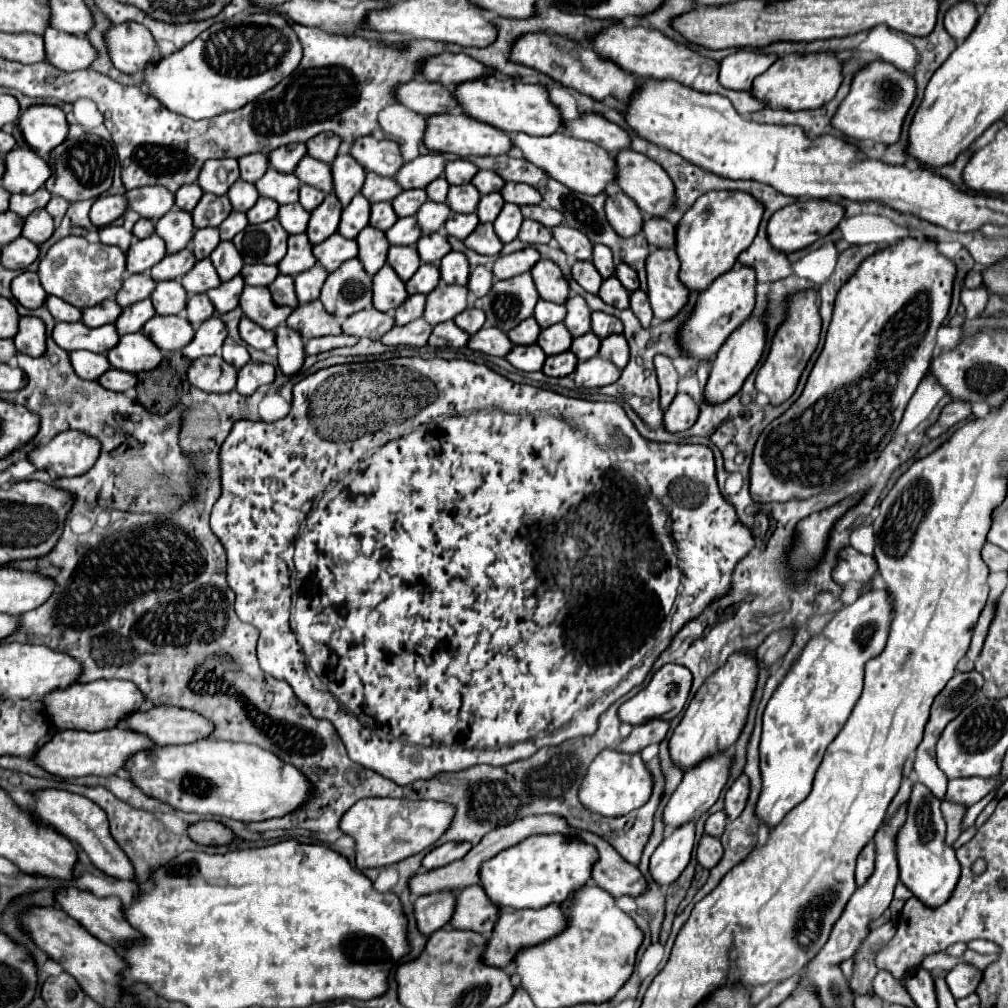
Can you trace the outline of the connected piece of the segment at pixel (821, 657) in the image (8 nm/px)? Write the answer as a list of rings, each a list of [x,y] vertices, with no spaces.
[[[869,588],[853,604],[843,606],[827,626],[813,636],[797,662],[789,668],[773,692],[763,714],[761,776],[763,790],[757,802],[757,816],[773,828],[791,806],[801,804],[813,786],[815,772],[827,746],[841,732],[863,690],[863,668],[869,658],[879,656],[887,644],[893,618],[887,588]]]

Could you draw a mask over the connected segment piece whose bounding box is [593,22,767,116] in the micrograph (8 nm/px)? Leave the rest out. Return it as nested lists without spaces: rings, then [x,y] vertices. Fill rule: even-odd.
[[[621,22],[613,24],[611,28],[607,28],[607,32],[601,32],[595,38],[593,44],[595,52],[603,58],[611,58],[615,64],[619,64],[623,70],[639,76],[641,80],[645,78],[655,78],[655,80],[675,80],[683,86],[689,86],[693,90],[699,92],[717,92],[725,98],[731,100],[731,104],[735,106],[735,110],[741,116],[749,116],[757,110],[767,108],[767,102],[755,98],[751,94],[751,90],[727,90],[719,84],[719,62],[705,58],[701,54],[697,54],[695,50],[691,50],[687,44],[679,44],[671,38],[667,38],[663,32],[659,30],[649,30],[643,26],[635,26],[635,28],[625,28]]]

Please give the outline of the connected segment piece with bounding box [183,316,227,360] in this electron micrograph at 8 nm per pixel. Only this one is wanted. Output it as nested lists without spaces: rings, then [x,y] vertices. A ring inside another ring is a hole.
[[[213,316],[199,326],[199,330],[195,332],[195,338],[183,348],[183,354],[191,360],[201,356],[213,356],[221,350],[225,338],[227,338],[227,328],[223,320]]]

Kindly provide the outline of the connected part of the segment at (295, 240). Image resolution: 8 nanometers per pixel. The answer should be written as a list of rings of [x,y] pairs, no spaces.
[[[297,234],[297,236],[289,236],[289,250],[285,254],[285,258],[277,264],[281,274],[291,274],[297,276],[303,270],[309,270],[311,266],[317,264],[317,258],[311,252],[311,242],[307,238],[307,234]]]

